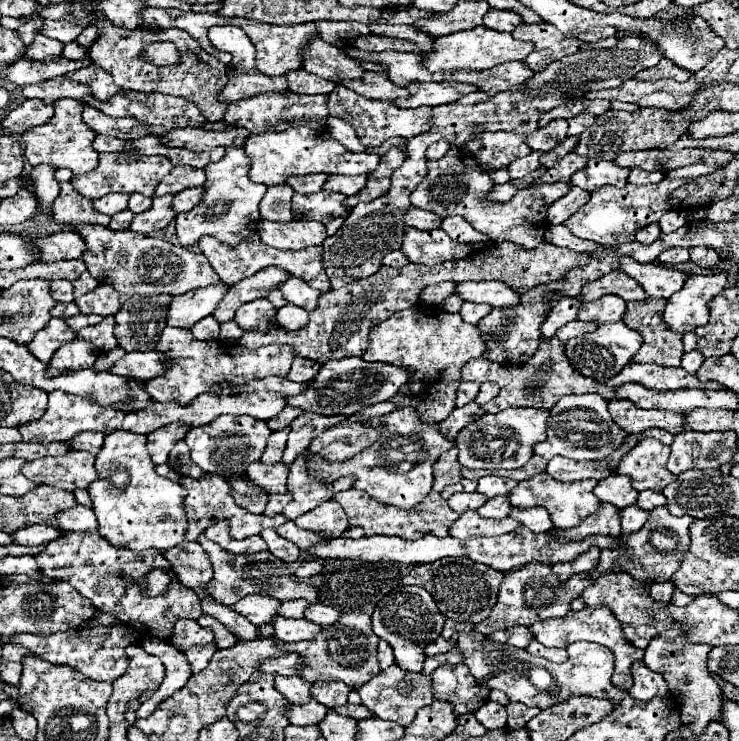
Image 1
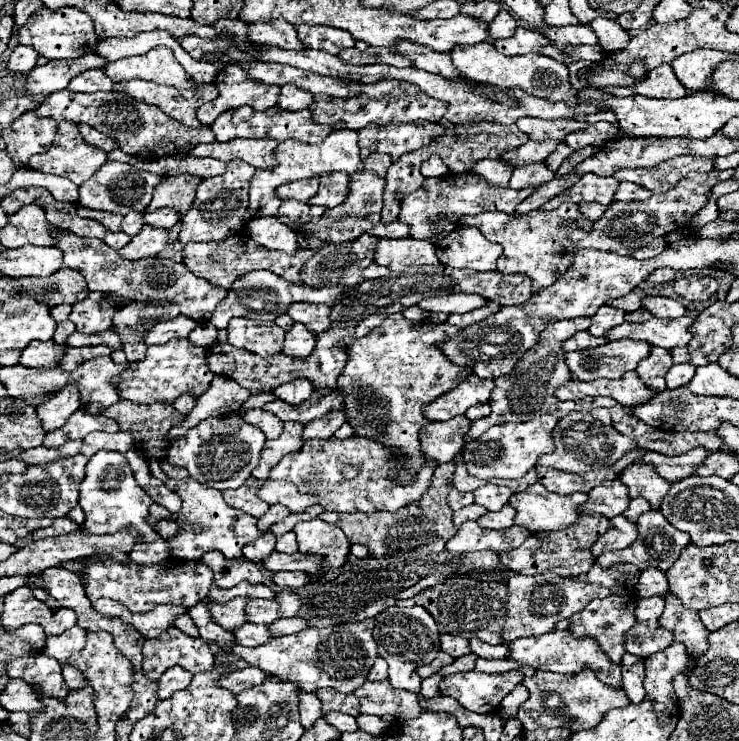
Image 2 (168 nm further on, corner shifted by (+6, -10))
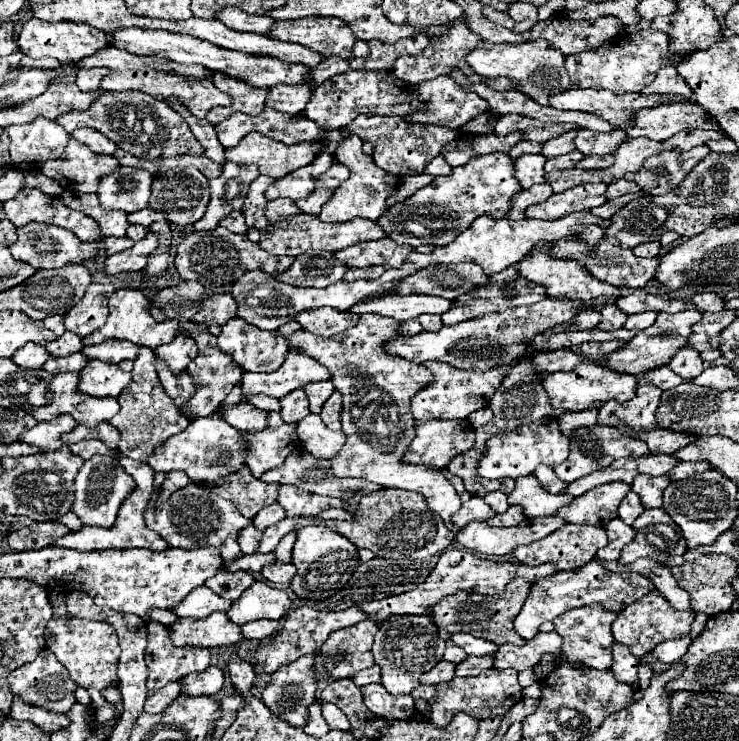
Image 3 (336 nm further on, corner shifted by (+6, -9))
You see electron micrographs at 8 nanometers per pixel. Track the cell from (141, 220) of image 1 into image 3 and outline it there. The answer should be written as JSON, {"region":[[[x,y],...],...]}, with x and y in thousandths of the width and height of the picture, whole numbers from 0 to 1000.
{"region":[[[199,312],[196,323],[185,325],[177,339],[169,336],[158,344],[150,344],[142,350],[142,358],[139,358],[139,366],[145,371],[153,371],[153,368],[164,368],[164,366],[188,366],[199,358],[202,352],[202,344],[212,336],[215,325],[212,325],[212,317],[207,312]]]}

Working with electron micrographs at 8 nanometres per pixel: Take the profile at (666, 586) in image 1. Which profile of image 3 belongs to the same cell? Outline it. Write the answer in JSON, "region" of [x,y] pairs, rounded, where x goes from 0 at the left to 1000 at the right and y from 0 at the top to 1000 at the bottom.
{"region":[[[886,795],[881,800],[876,800],[873,806],[867,806],[865,811],[859,811],[857,816],[846,819],[838,833],[829,838],[829,860],[835,868],[843,868],[851,873],[851,879],[867,889],[873,881],[878,881],[886,870],[903,865],[903,862],[913,862],[927,860],[932,856],[935,841],[940,835],[940,827],[924,827],[924,825],[913,825],[903,808]]]}

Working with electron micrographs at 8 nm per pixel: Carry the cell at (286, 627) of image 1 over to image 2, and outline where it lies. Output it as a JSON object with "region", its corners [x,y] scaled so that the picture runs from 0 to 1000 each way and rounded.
{"region":[[[337,839],[326,842],[323,848],[318,848],[315,858],[318,858],[318,864],[326,872],[350,872],[350,869],[359,869],[359,866],[367,864],[361,845],[356,845],[356,842],[337,842]]]}

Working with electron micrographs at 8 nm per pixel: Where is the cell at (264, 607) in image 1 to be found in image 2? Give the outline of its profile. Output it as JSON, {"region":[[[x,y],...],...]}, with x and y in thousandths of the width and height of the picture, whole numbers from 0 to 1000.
{"region":[[[315,807],[302,815],[280,810],[280,818],[283,818],[283,829],[286,829],[288,839],[294,839],[304,850],[315,850],[332,839],[334,812],[337,812],[334,807]]]}

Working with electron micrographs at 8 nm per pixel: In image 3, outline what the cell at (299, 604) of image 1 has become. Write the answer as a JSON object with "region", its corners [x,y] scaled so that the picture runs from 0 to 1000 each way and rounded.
{"region":[[[345,784],[313,816],[307,833],[321,843],[332,843],[348,835],[383,835],[391,822],[394,808],[388,798],[367,792],[359,784]]]}

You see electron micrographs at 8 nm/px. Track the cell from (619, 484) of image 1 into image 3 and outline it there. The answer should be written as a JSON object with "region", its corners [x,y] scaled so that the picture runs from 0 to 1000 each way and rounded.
{"region":[[[821,652],[778,671],[773,682],[759,684],[754,695],[759,695],[767,706],[794,706],[805,711],[819,711],[827,700],[835,698],[835,687],[840,673],[848,668],[854,657],[848,652]]]}

